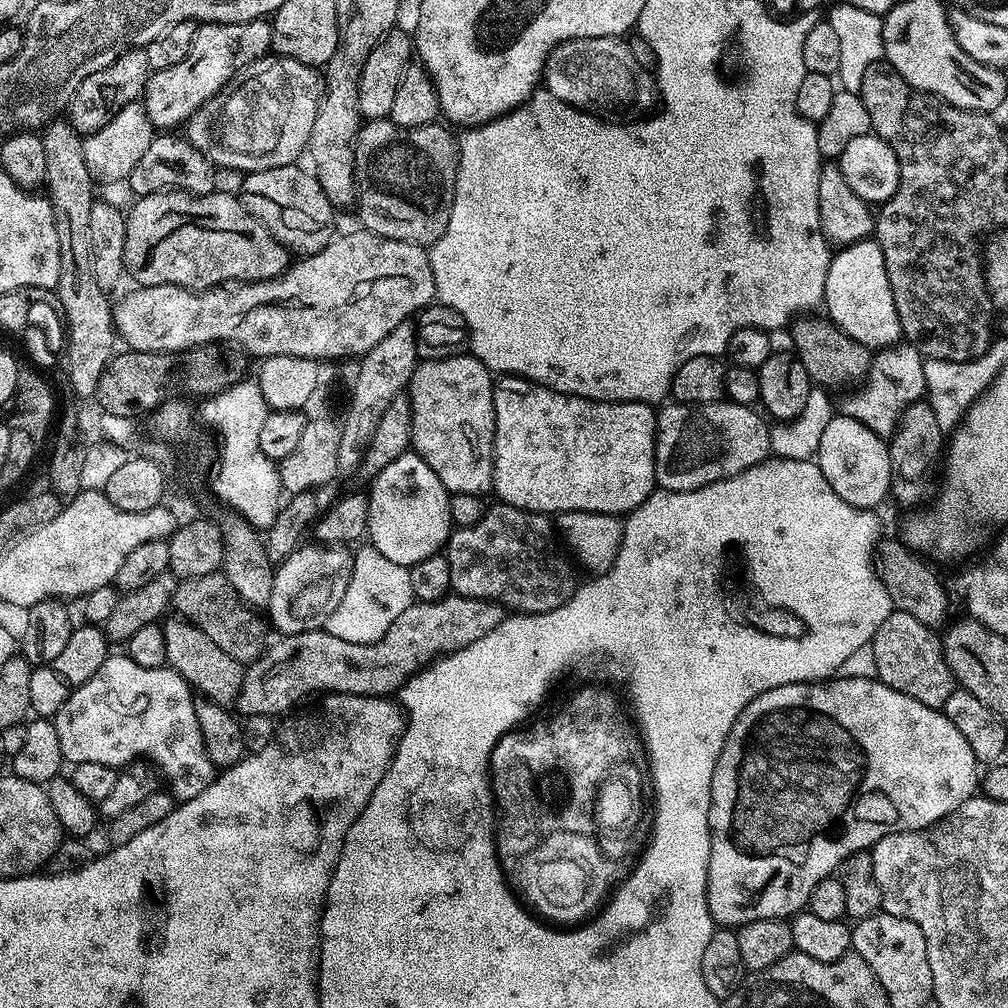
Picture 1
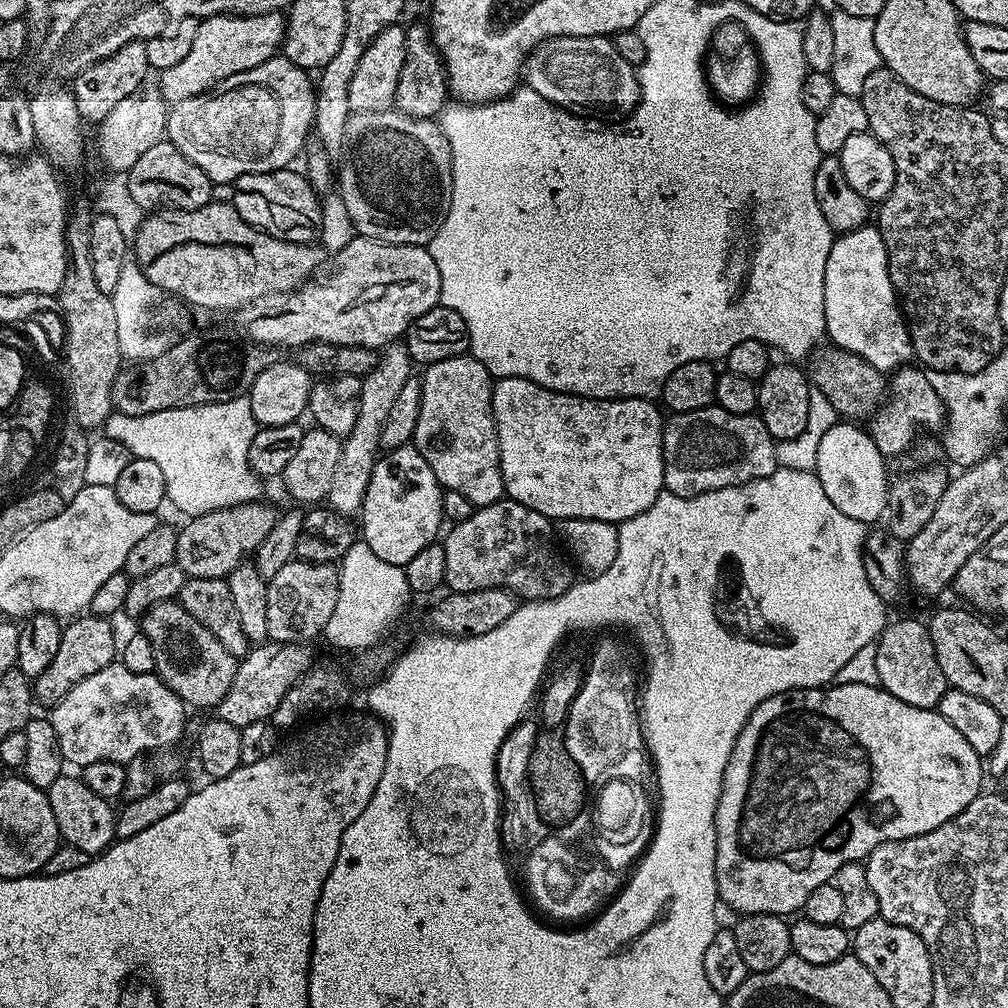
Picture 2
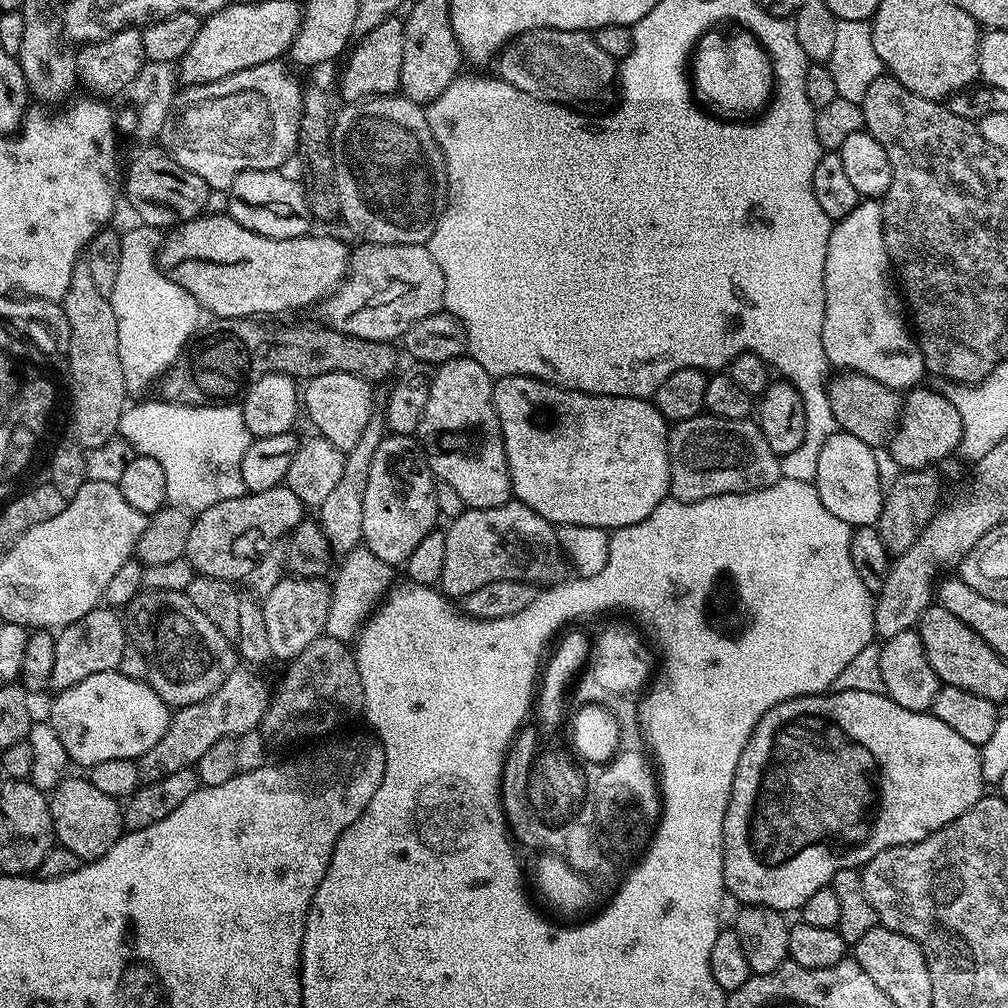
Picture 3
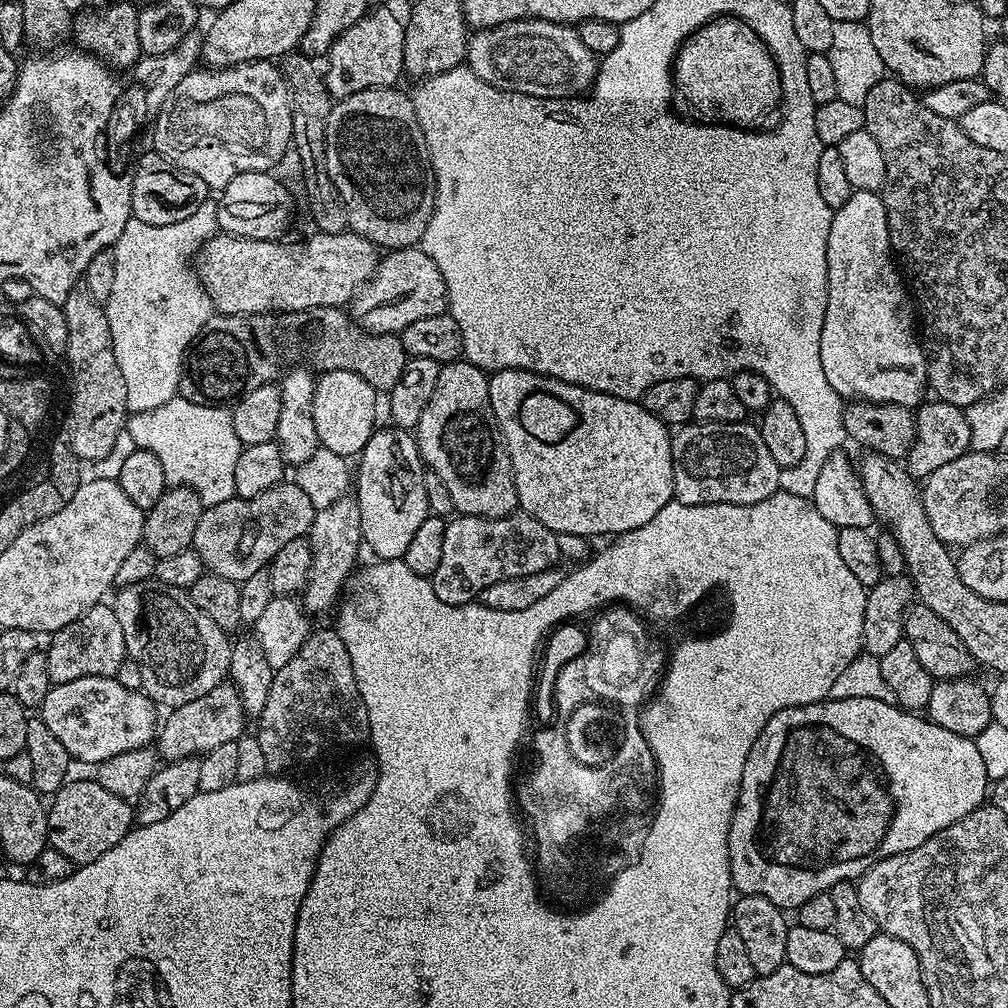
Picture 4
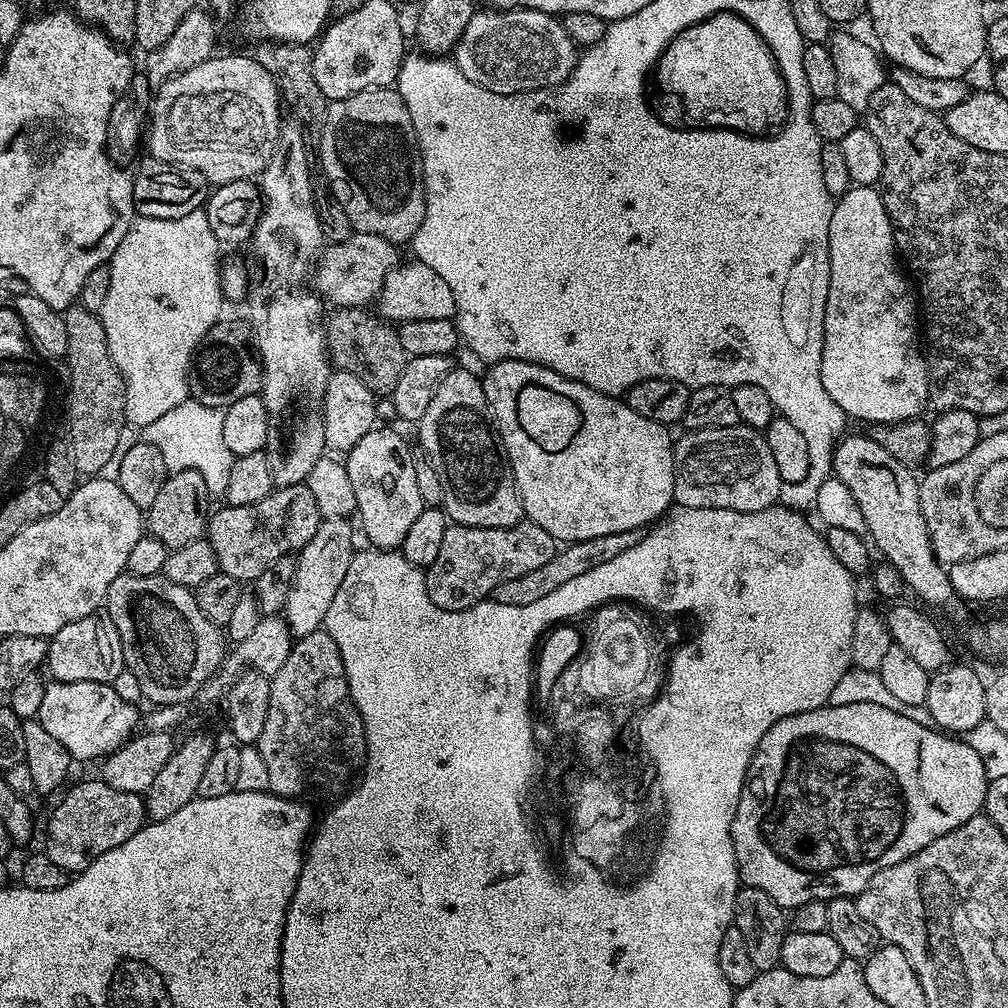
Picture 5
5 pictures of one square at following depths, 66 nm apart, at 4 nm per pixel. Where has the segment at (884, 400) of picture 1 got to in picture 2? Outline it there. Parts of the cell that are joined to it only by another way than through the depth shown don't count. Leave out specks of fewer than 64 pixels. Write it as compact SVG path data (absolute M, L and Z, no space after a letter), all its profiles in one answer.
M920 366L912 367L897 368L891 373L886 384L886 399L882 407L872 413L866 424L866 430L871 434L874 446L878 446L878 450L886 458L903 457L917 443L921 435L919 432L923 428L928 431L925 433L936 434L934 432L939 433L946 424L944 403L942 398L938 398L934 386L930 386L928 372Z

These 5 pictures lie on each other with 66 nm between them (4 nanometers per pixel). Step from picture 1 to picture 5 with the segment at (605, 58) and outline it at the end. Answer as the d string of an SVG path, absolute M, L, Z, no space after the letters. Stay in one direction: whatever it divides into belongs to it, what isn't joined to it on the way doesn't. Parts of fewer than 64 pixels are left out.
M485 7L478 10L466 22L462 38L454 49L454 62L470 82L490 90L494 94L533 92L539 88L556 88L576 69L578 45L566 34L563 23L551 12L539 12L533 8L506 8L497 10Z

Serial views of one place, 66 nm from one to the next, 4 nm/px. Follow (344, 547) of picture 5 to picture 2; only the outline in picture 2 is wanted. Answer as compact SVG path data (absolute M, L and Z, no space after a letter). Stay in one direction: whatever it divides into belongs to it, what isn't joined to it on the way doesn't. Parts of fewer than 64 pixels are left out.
M397 342L389 344L379 353L374 370L370 370L370 374L361 379L357 421L354 422L354 428L343 437L340 461L334 470L334 479L326 501L327 507L332 507L333 513L348 518L363 508L366 486L370 486L370 474L374 474L374 466L382 452L380 447L382 425L386 423L386 417L390 414L394 397L400 393L402 386L406 386L408 380L413 379L412 368L414 369L414 361L408 353L407 343Z

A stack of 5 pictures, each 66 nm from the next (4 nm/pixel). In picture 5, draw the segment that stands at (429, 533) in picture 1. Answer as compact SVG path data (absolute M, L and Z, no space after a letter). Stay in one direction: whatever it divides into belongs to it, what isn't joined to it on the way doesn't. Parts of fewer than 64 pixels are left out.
M381 426L374 427L346 453L350 483L354 486L356 499L355 515L360 516L358 528L364 531L373 549L399 549L410 526L426 506L422 502L422 494L418 494L416 461L411 446L394 429Z

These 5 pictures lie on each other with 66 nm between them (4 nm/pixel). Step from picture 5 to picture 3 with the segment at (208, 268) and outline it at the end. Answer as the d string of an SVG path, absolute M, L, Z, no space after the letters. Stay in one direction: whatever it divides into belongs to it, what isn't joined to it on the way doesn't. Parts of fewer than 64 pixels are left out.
M135 226L121 235L122 259L118 265L118 279L114 281L114 290L110 293L114 318L118 322L118 358L122 358L124 391L144 392L155 385L160 377L181 359L191 339L201 327L202 309L199 302L191 296L178 282L174 282L160 269L156 262L157 241L152 241L153 233L147 227Z

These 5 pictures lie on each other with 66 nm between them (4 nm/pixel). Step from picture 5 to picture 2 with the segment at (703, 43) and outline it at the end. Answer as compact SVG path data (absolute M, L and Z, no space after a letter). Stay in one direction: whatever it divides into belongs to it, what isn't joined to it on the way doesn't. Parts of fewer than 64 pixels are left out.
M728 16L720 20L706 38L700 54L700 76L712 104L720 112L740 116L740 112L752 108L764 96L768 68L766 62L762 62L762 48L758 40L748 36L748 32L742 32L738 20Z

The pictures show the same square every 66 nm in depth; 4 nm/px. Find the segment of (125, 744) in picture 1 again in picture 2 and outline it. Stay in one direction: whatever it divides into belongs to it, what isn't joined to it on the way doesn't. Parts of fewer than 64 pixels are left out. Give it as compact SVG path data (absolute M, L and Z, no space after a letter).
M113 662L106 670L98 670L98 674L90 674L90 678L82 678L66 698L51 705L50 719L54 726L54 734L58 734L58 746L65 765L77 764L83 770L90 762L118 762L127 764L130 758L148 752L151 748L163 748L175 745L176 739L184 732L184 712L186 705L183 700L170 690L160 677L155 674L134 674L134 670L126 670L126 666Z

